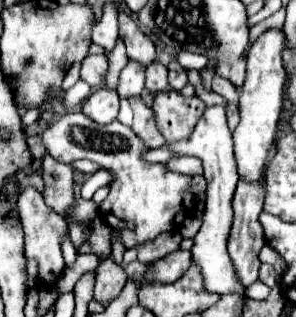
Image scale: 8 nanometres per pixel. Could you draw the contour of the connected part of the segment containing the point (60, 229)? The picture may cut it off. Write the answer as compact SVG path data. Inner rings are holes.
M26 187L20 193L18 199L18 213L24 225L24 251L28 259L36 259L38 261L38 283L42 287L54 287L60 273L64 271L64 257L62 257L62 237L66 235L66 221L54 213L46 203L42 193L38 193L32 187ZM28 241L30 241L30 253L28 253Z

